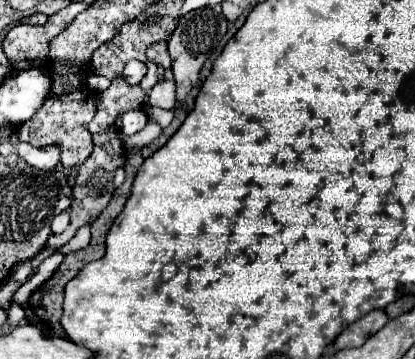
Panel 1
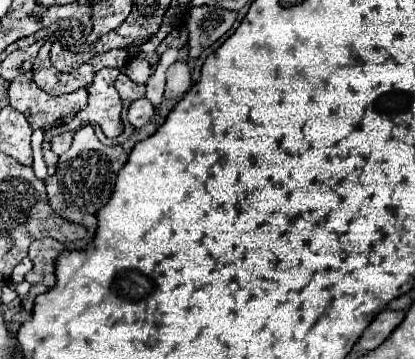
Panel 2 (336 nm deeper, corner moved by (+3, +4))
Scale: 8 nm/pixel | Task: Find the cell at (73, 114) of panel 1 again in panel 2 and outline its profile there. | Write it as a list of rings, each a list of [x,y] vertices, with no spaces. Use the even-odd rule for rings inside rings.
[[[102,68],[96,76],[94,82],[90,84],[90,100],[85,109],[67,123],[46,130],[44,142],[42,142],[42,152],[44,152],[44,162],[48,166],[48,174],[54,174],[58,156],[50,150],[50,138],[52,135],[62,134],[68,131],[76,131],[83,124],[100,124],[104,134],[108,138],[116,138],[122,132],[122,100],[114,88],[114,80],[120,74],[118,68]]]

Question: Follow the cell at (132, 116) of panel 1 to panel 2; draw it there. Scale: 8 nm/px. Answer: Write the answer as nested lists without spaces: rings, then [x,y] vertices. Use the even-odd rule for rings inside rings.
[[[140,98],[140,100],[134,100],[128,108],[128,122],[134,126],[134,128],[142,128],[154,114],[154,106],[150,104],[150,100],[146,98]]]

